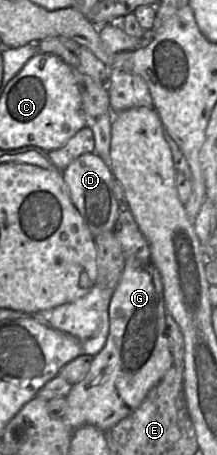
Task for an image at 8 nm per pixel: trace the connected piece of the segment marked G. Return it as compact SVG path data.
M126 257L119 283L113 290L109 303L109 333L104 347L93 357L87 375L73 385L66 396L67 409L62 419L73 432L83 425L94 425L106 432L140 406L149 391L159 383L173 366L174 358L166 326L161 275L155 265Z

